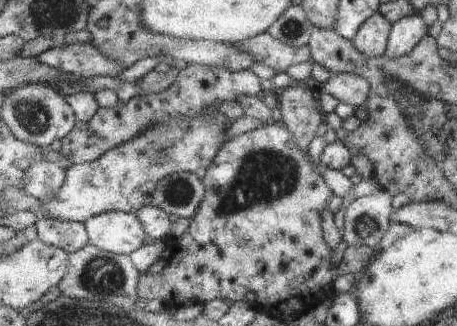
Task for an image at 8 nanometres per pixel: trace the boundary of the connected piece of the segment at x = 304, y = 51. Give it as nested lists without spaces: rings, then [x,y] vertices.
[[[263,33],[256,37],[237,42],[237,50],[249,54],[261,66],[267,66],[275,73],[286,73],[288,68],[303,62],[313,62],[309,44],[293,48],[279,42],[271,33]]]

